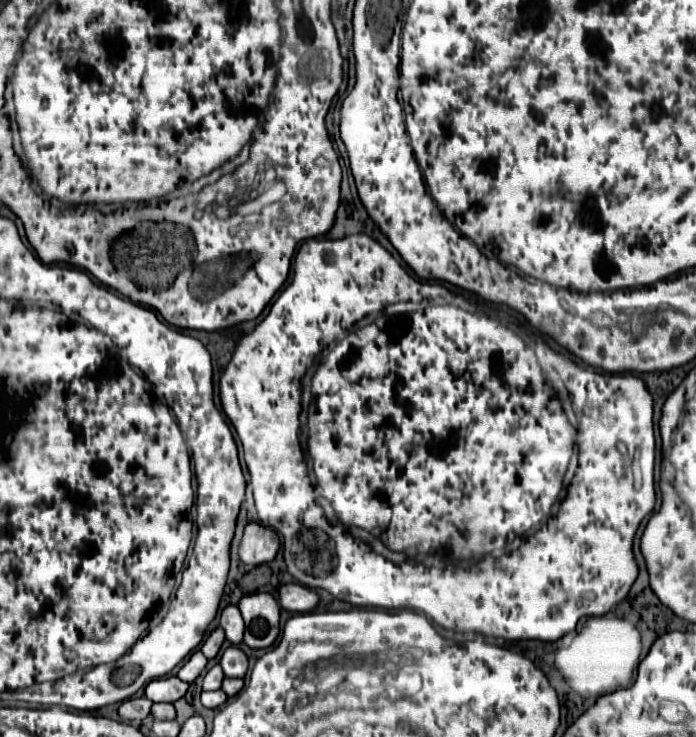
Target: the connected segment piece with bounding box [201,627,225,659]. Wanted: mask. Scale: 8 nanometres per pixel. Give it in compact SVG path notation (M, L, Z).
M221 627L213 629L213 631L211 631L211 635L205 639L205 643L203 643L203 647L201 647L203 655L205 655L207 659L213 659L213 657L219 653L219 649L221 649L221 643L223 643L223 639L225 639L225 633L223 633L223 629L221 629Z

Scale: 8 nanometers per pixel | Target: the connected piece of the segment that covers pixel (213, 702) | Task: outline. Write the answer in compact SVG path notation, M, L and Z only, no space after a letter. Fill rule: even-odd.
M219 689L219 691L203 691L203 693L201 693L201 703L203 703L205 707L215 709L215 707L221 707L225 701L227 701L227 695L225 695L221 689Z

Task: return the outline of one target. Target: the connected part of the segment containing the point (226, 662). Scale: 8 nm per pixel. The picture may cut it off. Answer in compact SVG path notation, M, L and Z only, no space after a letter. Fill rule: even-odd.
M227 647L219 663L223 667L225 677L245 677L247 673L247 655L237 647Z

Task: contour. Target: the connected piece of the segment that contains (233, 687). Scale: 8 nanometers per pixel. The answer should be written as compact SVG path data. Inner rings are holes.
M223 679L223 687L221 687L229 697L235 697L241 689L243 689L243 679Z

